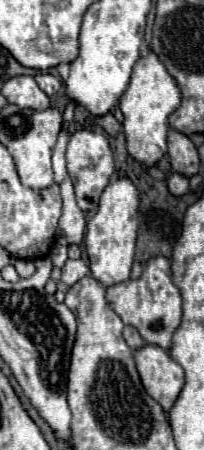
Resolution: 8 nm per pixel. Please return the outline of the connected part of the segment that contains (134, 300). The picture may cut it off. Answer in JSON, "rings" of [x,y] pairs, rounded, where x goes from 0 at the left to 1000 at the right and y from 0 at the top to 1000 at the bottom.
{"rings":[[[794,569],[735,573],[676,622],[618,622],[569,636],[529,636],[520,667],[539,684],[598,707],[608,720],[637,720],[686,738],[716,764],[755,764],[784,769],[794,778],[833,778],[843,747],[882,724],[882,707],[892,707],[892,684],[882,684],[892,658],[843,627],[843,600],[814,573]]]}

